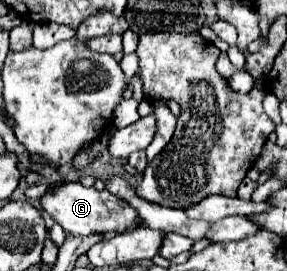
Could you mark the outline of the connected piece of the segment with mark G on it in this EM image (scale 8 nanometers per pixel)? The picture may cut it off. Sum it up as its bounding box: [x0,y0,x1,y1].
[42,182,142,236]

